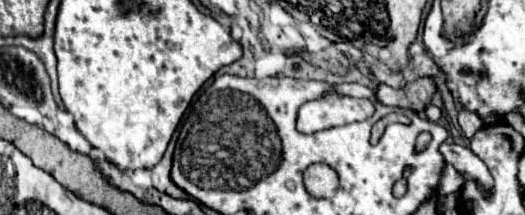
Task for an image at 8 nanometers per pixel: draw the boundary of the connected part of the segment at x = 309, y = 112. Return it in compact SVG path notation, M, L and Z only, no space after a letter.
M331 93L299 107L297 129L299 133L309 135L323 129L347 125L353 121L365 121L373 115L373 111L375 107L369 99L353 99Z

